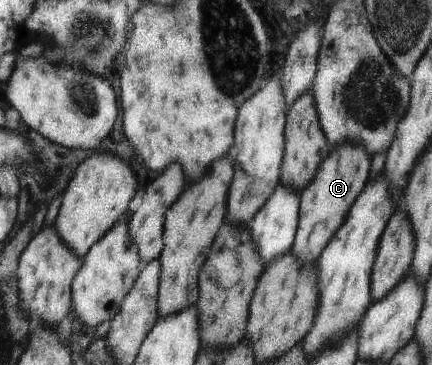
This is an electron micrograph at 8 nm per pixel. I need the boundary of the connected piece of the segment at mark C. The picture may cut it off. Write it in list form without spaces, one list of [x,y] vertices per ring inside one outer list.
[[[347,142],[334,150],[319,168],[317,175],[301,192],[301,221],[292,255],[310,266],[319,261],[322,251],[334,238],[336,231],[345,223],[348,213],[365,191],[372,168],[370,156],[359,144]]]

